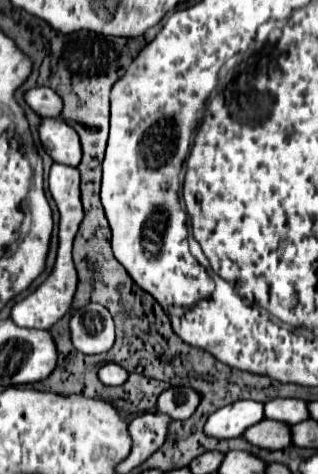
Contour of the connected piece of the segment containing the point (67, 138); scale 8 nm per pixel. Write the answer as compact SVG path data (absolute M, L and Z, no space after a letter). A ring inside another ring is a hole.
M43 119L39 135L47 155L61 165L77 167L81 161L81 143L75 129L61 119Z

